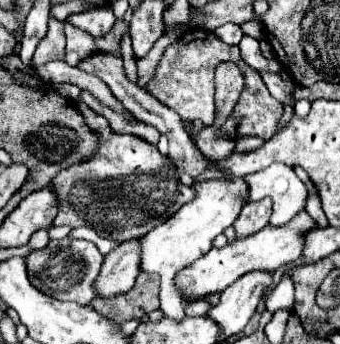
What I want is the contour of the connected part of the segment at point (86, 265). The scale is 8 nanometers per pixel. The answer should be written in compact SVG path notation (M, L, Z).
M51 240L43 250L33 250L27 256L27 270L31 284L41 290L43 294L53 296L55 300L71 300L81 306L89 306L93 298L97 298L97 292L93 288L93 280L97 280L99 270L103 264L101 252L87 242L87 240Z

